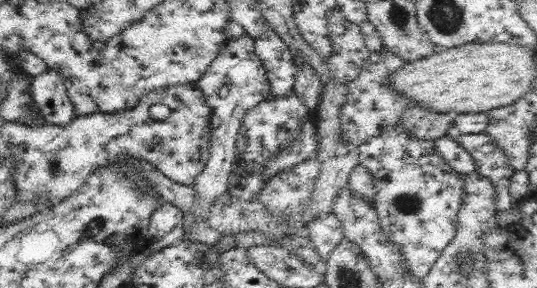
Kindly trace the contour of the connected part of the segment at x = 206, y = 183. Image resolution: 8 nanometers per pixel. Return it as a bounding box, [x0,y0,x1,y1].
[193,34,271,217]

